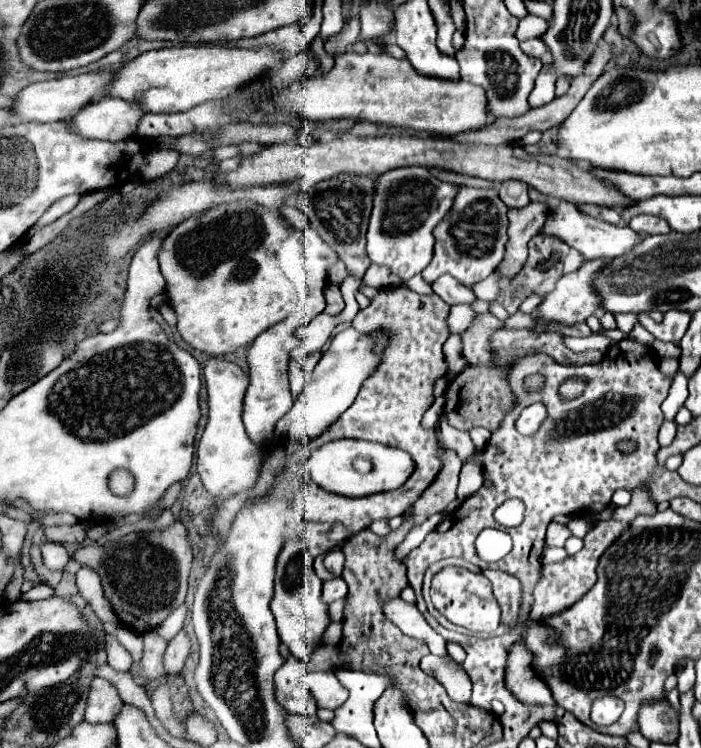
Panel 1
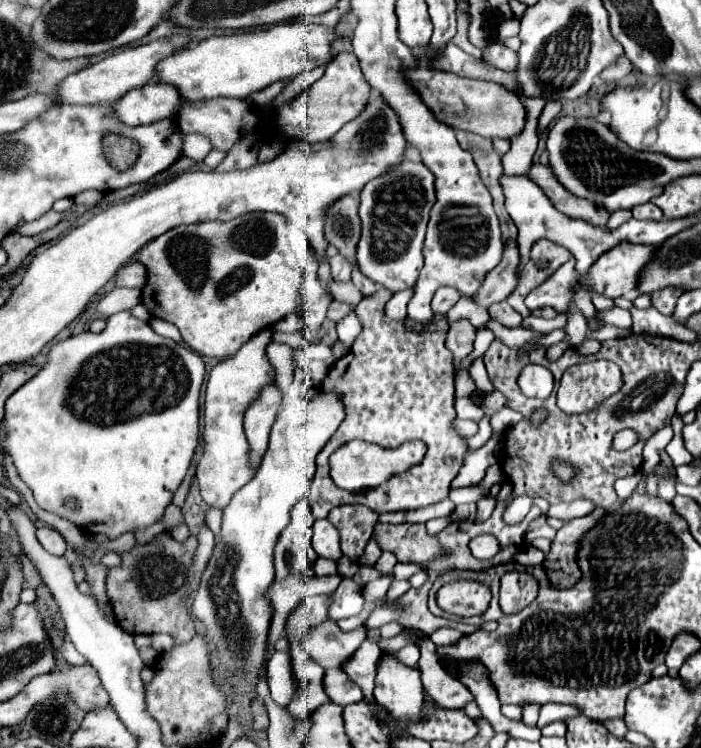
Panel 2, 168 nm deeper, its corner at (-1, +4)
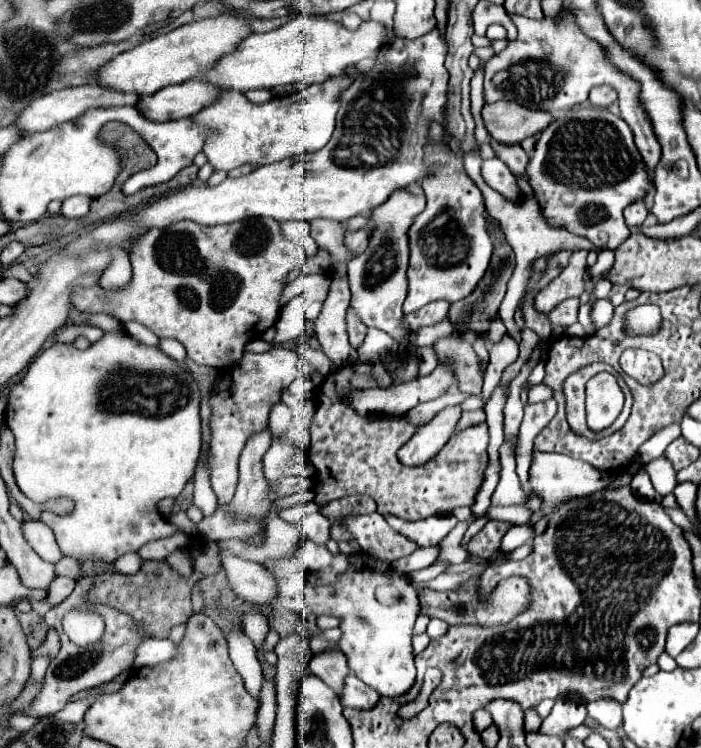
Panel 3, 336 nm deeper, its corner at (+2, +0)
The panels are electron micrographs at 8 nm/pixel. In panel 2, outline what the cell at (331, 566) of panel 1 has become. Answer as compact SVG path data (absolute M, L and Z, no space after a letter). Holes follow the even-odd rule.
M328 519L314 523L314 551L318 553L318 557L332 561L338 561L342 557L338 531Z

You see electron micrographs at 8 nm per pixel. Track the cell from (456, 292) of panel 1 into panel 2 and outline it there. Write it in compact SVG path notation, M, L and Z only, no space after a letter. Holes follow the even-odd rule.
M440 287L432 299L432 311L434 313L446 313L448 309L452 309L456 305L456 301L462 295L454 289L454 287Z

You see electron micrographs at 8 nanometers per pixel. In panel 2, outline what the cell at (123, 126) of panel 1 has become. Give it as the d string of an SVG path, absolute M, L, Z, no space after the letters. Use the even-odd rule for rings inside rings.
M148 83L132 89L110 105L110 115L130 127L150 125L166 119L180 105L180 95L174 87L162 87L160 83Z

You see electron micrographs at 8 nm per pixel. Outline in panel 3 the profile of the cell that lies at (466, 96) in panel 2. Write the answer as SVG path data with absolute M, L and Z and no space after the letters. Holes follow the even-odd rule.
M493 103L483 107L483 119L487 133L501 143L521 143L525 137L539 135L553 123L553 115L547 111L535 111L517 103Z

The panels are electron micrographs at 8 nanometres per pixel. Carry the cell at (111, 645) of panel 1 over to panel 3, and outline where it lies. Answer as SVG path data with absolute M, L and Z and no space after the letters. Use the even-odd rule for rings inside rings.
M56 577L48 590L48 603L52 606L62 603L73 592L75 585L76 581L69 577Z

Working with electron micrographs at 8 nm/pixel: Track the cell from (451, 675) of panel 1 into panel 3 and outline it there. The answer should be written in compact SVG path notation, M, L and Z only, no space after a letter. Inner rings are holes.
M479 709L479 711L475 711L475 715L473 715L473 723L475 723L475 729L477 729L477 731L483 731L483 729L487 729L489 725L493 725L493 717L491 717L489 711Z

